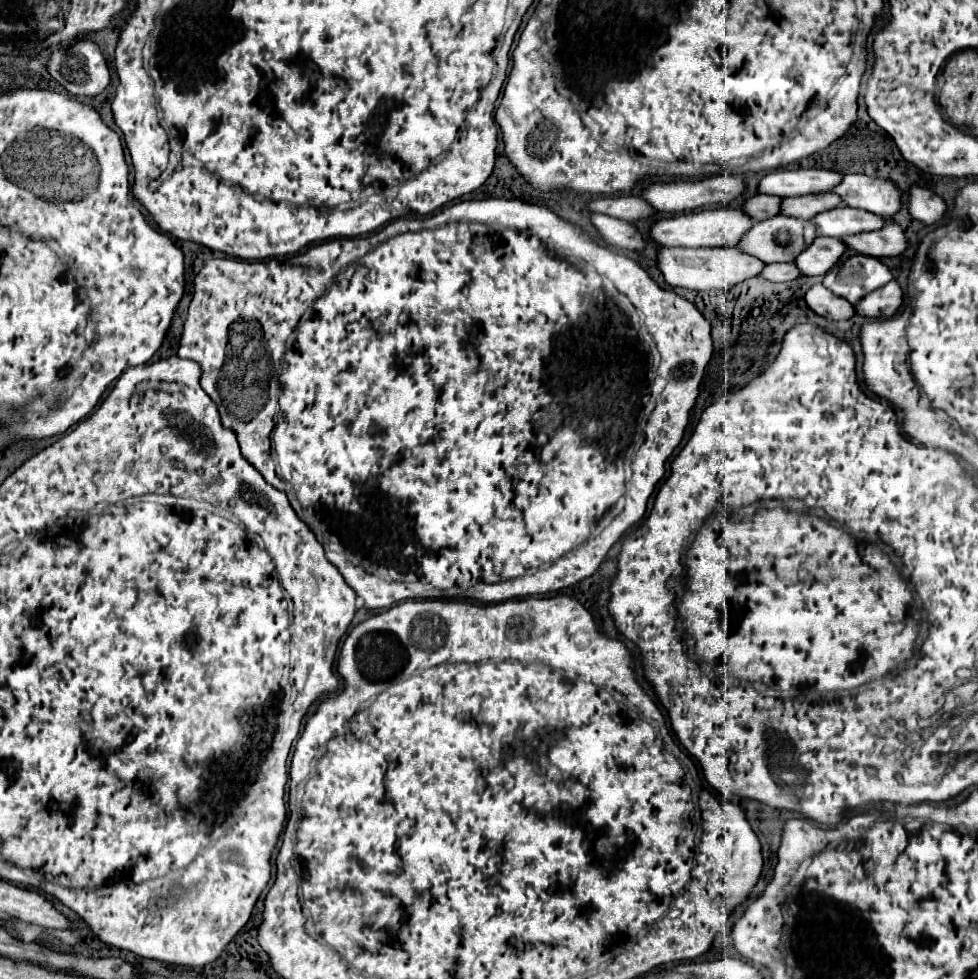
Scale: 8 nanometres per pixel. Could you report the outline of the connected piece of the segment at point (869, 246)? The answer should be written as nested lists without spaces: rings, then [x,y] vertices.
[[[888,220],[880,230],[842,236],[840,240],[856,252],[876,258],[898,256],[906,250],[906,238],[902,234],[902,228],[894,220]]]

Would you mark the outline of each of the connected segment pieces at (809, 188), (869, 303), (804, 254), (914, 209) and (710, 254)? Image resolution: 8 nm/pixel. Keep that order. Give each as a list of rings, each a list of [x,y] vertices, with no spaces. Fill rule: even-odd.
[[[778,168],[768,172],[758,182],[760,194],[772,194],[780,198],[788,196],[804,196],[814,192],[828,192],[832,186],[840,182],[840,174],[832,170],[786,170]]]
[[[896,280],[888,282],[888,286],[882,286],[880,290],[874,290],[860,298],[860,302],[854,304],[856,312],[866,318],[888,318],[892,316],[902,304],[902,290],[896,284]]]
[[[816,236],[810,246],[806,246],[794,260],[798,270],[806,276],[816,276],[816,274],[826,274],[832,270],[838,260],[842,258],[846,246],[838,238],[826,238],[826,236]]]
[[[910,186],[908,190],[908,212],[912,218],[924,222],[924,224],[934,224],[944,216],[946,204],[940,196],[930,192],[928,188],[922,186]]]
[[[660,248],[658,268],[670,286],[690,288],[690,290],[728,290],[746,278],[758,276],[764,262],[752,258],[738,248]]]

